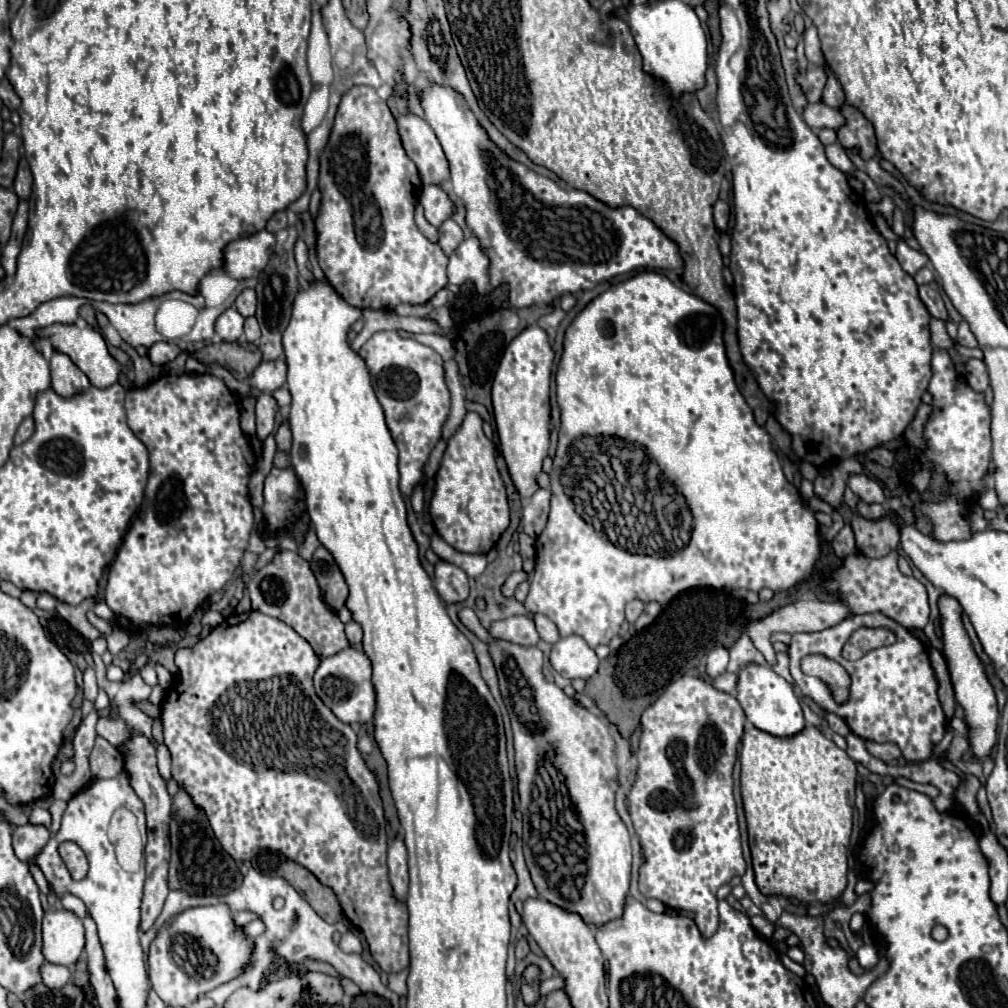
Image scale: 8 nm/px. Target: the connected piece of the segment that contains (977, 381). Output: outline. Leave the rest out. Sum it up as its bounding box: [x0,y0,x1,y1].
[966,358,990,392]

